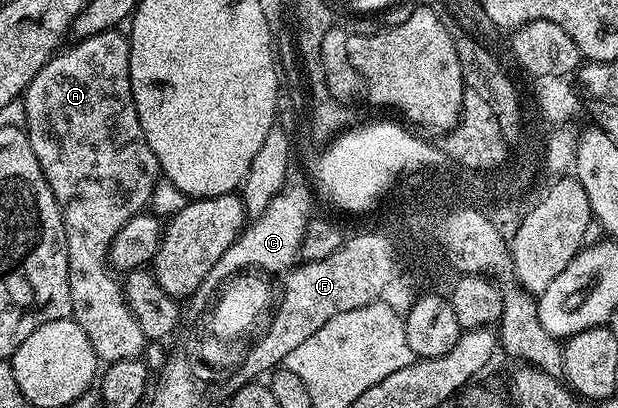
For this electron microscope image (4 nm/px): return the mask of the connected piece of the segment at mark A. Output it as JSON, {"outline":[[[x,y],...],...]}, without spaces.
{"outline":[[[111,30],[100,34],[92,34],[91,36],[81,37],[77,42],[74,42],[78,44],[72,45],[71,48],[69,46],[63,47],[39,70],[36,78],[32,78],[32,82],[26,87],[25,93],[21,97],[24,114],[26,115],[25,134],[32,142],[32,150],[36,150],[36,162],[40,162],[40,166],[44,170],[44,178],[56,198],[58,209],[62,212],[64,234],[68,246],[68,286],[72,290],[72,318],[81,326],[84,334],[88,334],[88,342],[92,342],[92,350],[96,350],[98,359],[103,365],[112,362],[124,362],[124,358],[139,359],[143,355],[142,351],[148,347],[144,330],[140,330],[140,322],[136,322],[136,318],[128,306],[123,285],[120,283],[119,277],[112,271],[108,263],[108,257],[116,234],[124,226],[124,222],[128,222],[133,216],[139,215],[149,205],[154,188],[158,185],[160,179],[158,159],[156,154],[152,154],[152,146],[148,146],[148,138],[140,126],[140,118],[138,117],[136,102],[130,85],[130,41],[123,33],[122,36],[120,33],[121,31]]]}

